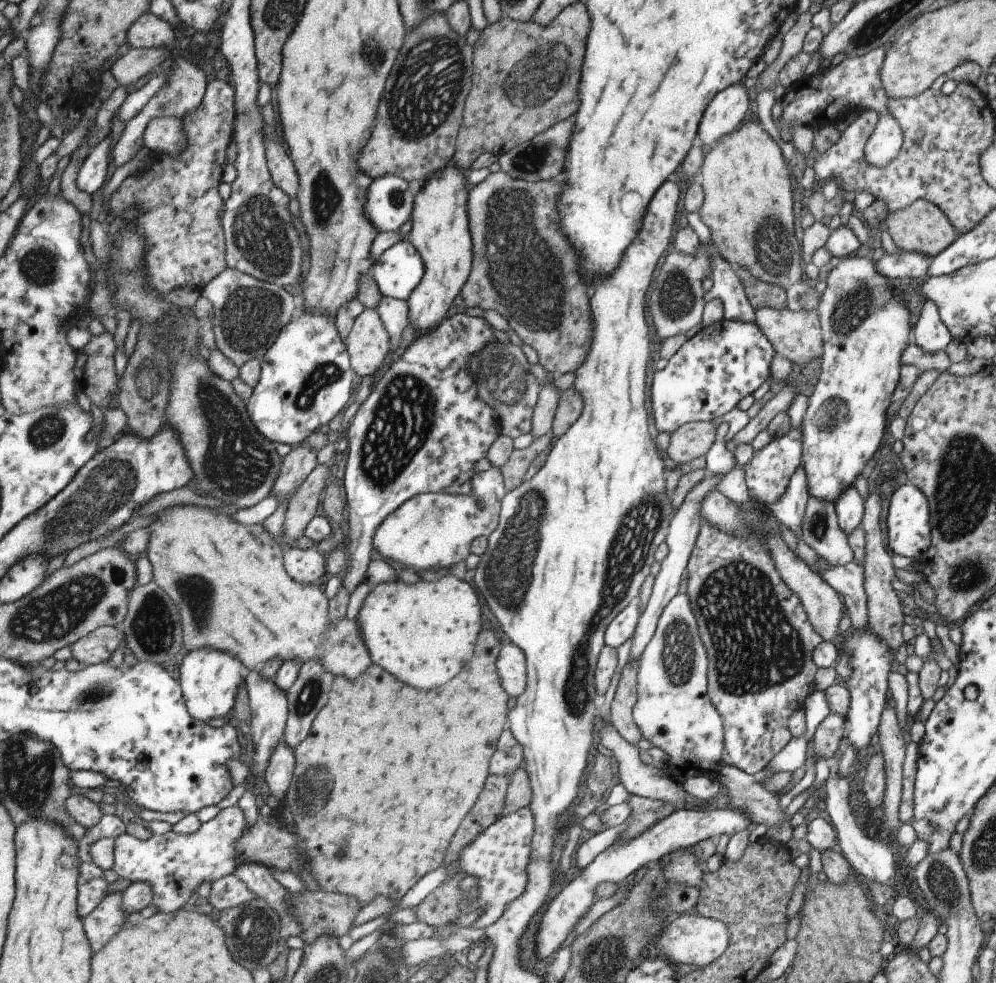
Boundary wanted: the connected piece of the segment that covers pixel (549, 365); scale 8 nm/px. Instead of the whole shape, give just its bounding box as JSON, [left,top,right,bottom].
[458,171,591,376]

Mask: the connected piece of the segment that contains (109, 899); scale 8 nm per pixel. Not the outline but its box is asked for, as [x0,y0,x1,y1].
[84,891,141,954]

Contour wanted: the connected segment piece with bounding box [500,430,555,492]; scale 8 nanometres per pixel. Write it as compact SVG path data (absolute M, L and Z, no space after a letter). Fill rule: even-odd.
M550 430L546 435L533 439L527 447L511 451L507 462L500 468L502 483L507 492L518 487L523 482L523 476L525 476L525 472L527 472L533 458L545 446L551 446L554 438L555 436Z

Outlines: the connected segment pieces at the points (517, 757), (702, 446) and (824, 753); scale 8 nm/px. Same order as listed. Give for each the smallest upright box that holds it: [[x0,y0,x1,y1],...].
[[489,730,521,776],[664,421,715,465],[813,712,845,761]]

